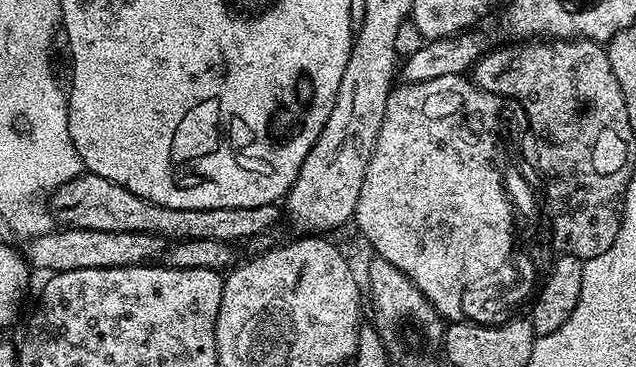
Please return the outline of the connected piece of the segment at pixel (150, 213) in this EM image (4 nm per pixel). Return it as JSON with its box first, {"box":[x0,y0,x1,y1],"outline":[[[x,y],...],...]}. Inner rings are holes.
{"box":[50,171,282,244],"outline":[[[85,171],[51,193],[50,211],[61,225],[107,232],[145,232],[171,238],[176,242],[209,240],[232,244],[246,236],[260,236],[282,220],[276,204],[249,208],[171,208],[143,200],[138,194],[118,186],[113,180]]]}

